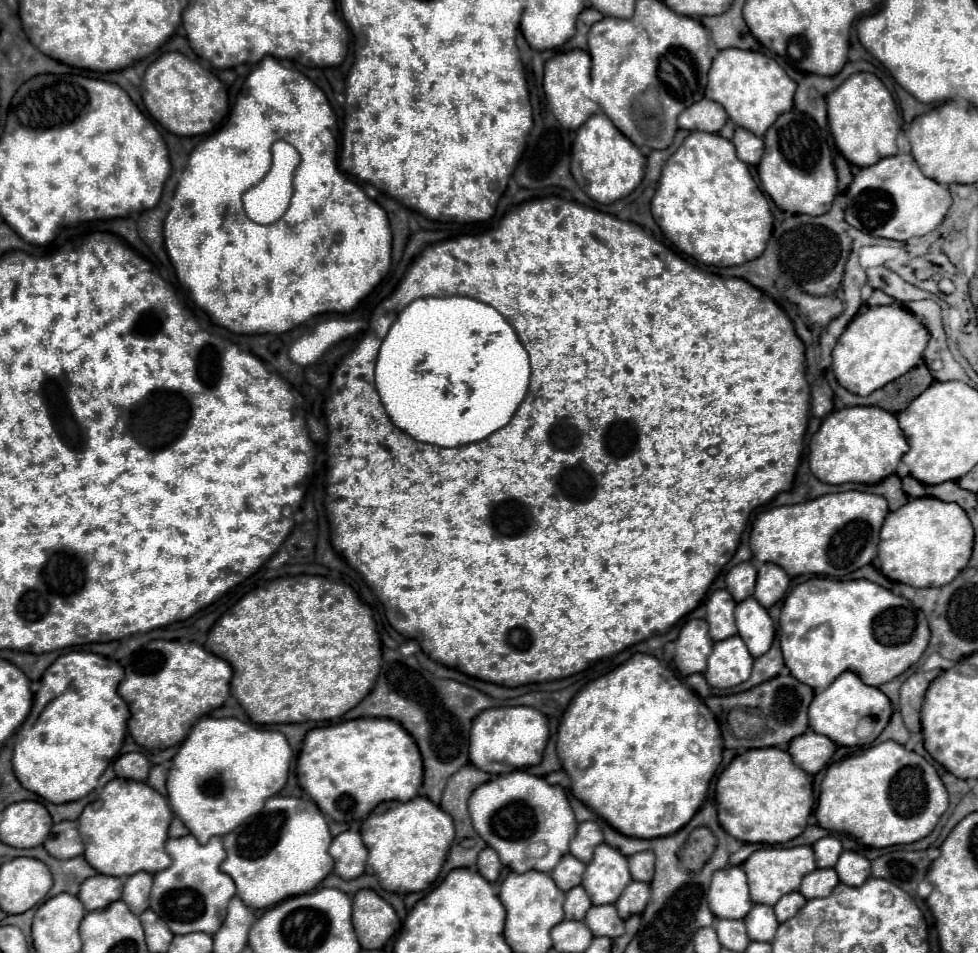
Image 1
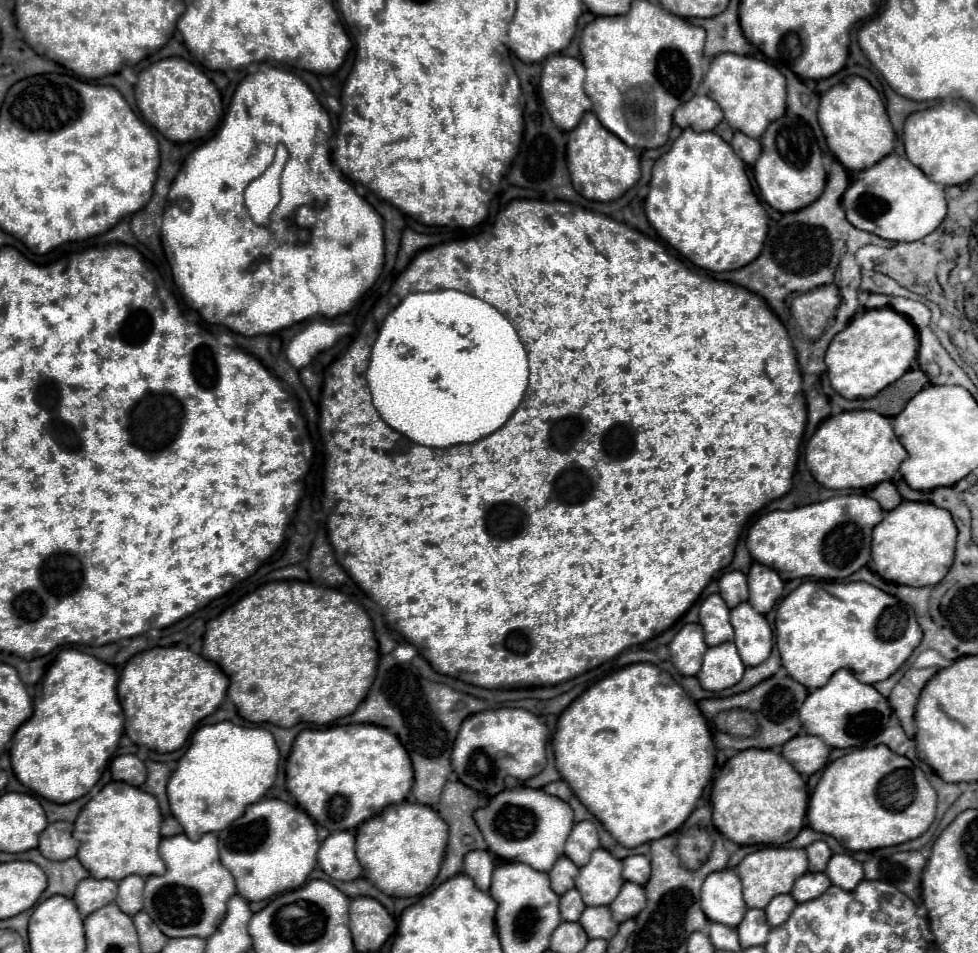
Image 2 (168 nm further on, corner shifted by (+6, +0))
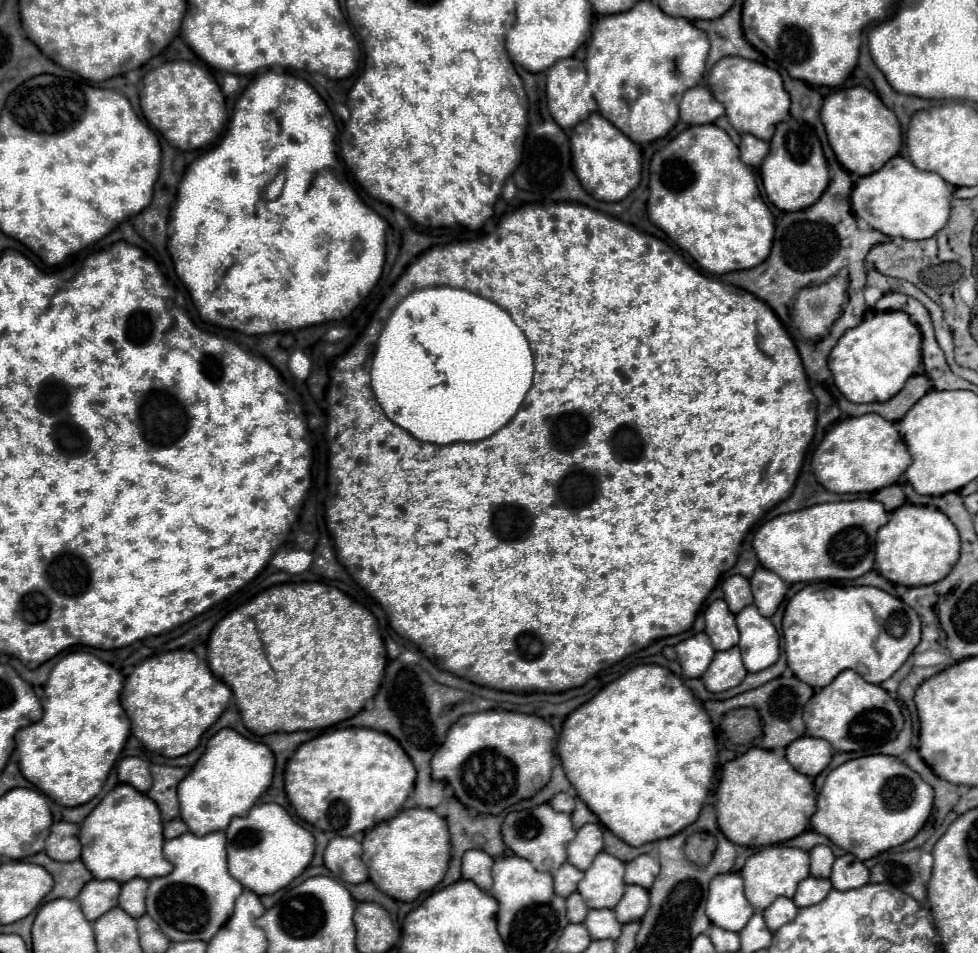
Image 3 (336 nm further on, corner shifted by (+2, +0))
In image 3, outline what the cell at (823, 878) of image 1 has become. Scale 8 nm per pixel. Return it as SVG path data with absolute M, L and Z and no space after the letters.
M808 877L800 883L792 901L796 903L796 907L810 907L810 905L820 903L828 895L830 889L832 889L832 883L828 879Z

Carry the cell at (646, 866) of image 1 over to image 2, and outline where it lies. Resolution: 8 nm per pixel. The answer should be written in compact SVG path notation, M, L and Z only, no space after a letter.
M632 855L632 857L626 857L622 861L624 865L624 879L626 881L632 881L632 883L640 883L640 885L646 885L646 881L650 879L650 859L646 855Z

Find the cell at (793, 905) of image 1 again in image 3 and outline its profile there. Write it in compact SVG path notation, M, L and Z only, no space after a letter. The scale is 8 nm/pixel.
M788 897L776 899L770 907L766 907L766 909L762 911L764 921L766 921L766 927L768 927L772 933L776 933L784 923L792 921L792 919L796 917L796 913L798 913L798 907L796 907L794 901L788 899Z

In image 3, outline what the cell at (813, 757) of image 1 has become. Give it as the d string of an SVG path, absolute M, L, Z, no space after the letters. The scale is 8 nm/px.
M800 737L786 747L786 759L792 767L808 777L816 777L832 761L832 747L826 739Z

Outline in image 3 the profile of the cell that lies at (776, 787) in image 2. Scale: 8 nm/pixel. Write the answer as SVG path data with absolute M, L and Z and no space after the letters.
M752 747L744 755L724 765L722 779L716 791L716 815L718 815L718 827L728 841L736 845L744 845L744 847L766 847L766 845L784 843L804 833L814 813L816 813L816 791L814 791L812 779L798 773L786 761L784 755L778 755L776 751Z

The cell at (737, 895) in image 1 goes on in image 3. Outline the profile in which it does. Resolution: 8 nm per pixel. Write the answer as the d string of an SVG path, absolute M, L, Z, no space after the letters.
M738 873L716 875L710 883L706 915L716 927L740 931L754 915L754 907L744 897L744 883Z

